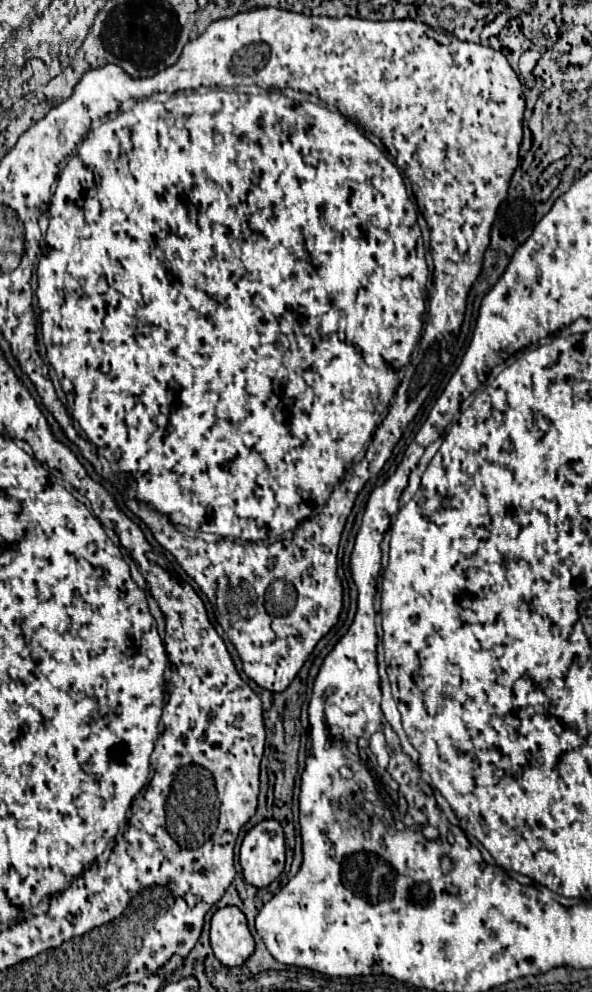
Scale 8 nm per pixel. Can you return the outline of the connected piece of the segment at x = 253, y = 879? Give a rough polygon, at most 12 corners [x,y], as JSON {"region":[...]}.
{"region":[[277,821],[255,825],[241,843],[243,877],[267,887],[285,865]]}

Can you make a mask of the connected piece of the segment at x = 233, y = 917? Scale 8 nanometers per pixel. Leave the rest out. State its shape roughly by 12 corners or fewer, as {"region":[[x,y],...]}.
{"region":[[241,909],[213,915],[211,947],[225,967],[251,957],[255,941]]}

